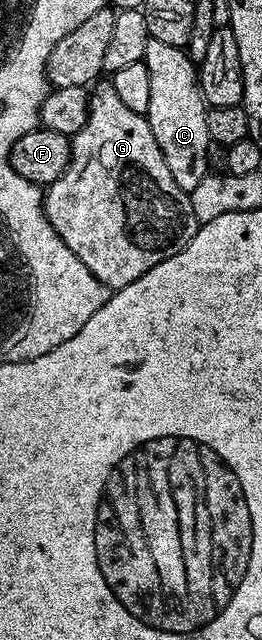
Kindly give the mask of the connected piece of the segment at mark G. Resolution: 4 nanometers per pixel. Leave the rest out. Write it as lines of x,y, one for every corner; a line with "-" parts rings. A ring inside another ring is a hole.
109,80
98,81
92,87
87,124
71,138
69,167
59,180
49,183
43,201
49,223
59,232
63,244
67,244
67,248
87,264
87,272
94,274
110,291
127,288
127,284
151,272
155,264
163,264
163,260
183,252
197,235
199,225
188,193
175,184
167,160
163,160
163,152
159,152
159,144
155,144
148,117
126,108

